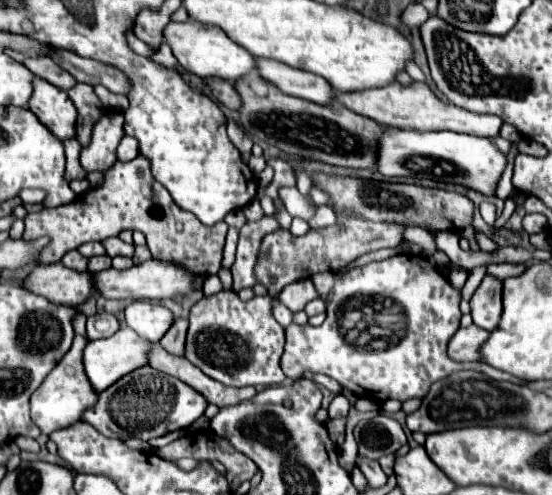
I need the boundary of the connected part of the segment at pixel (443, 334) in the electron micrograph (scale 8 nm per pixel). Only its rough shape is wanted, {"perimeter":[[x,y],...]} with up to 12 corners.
{"perimeter":[[421,254],[311,276],[317,328],[285,328],[289,380],[381,404],[455,370],[461,292]]}

